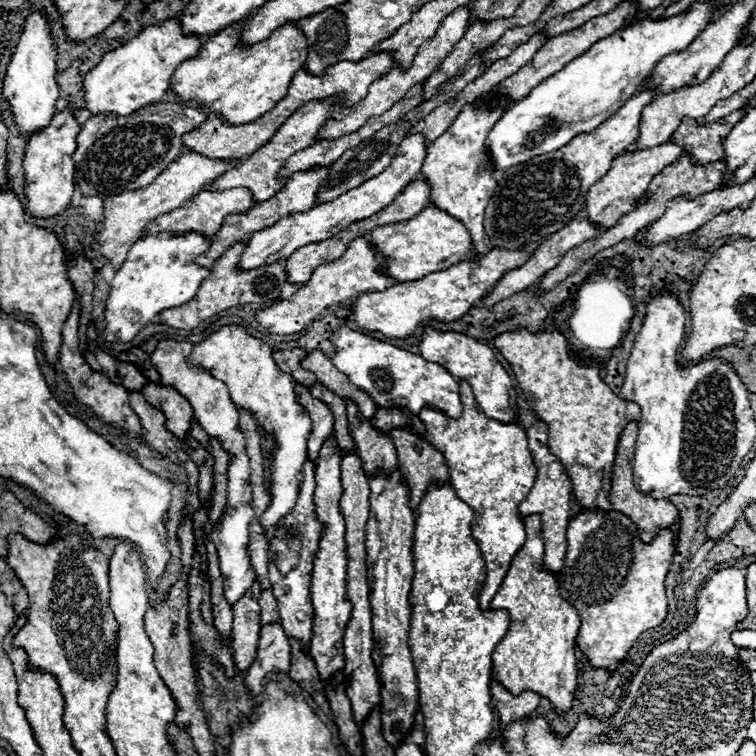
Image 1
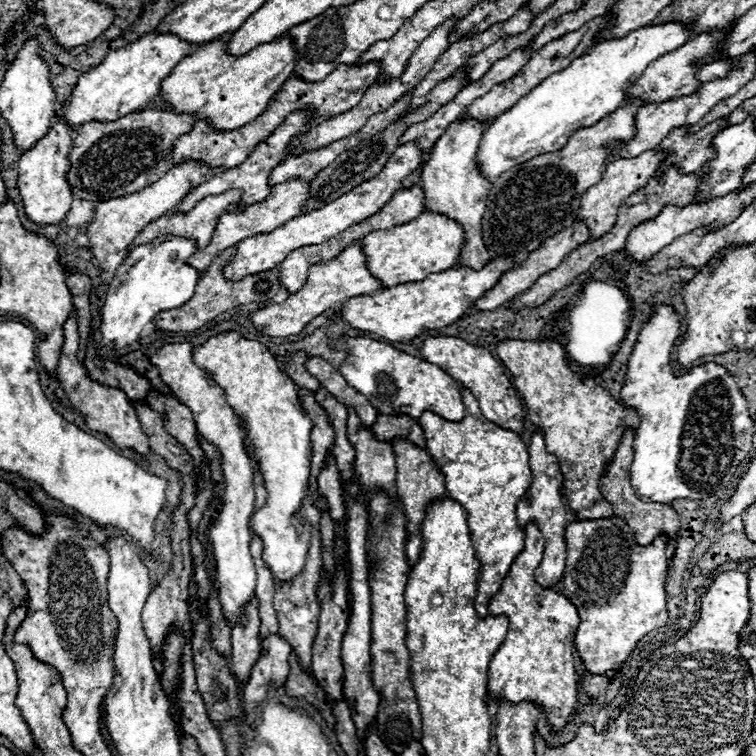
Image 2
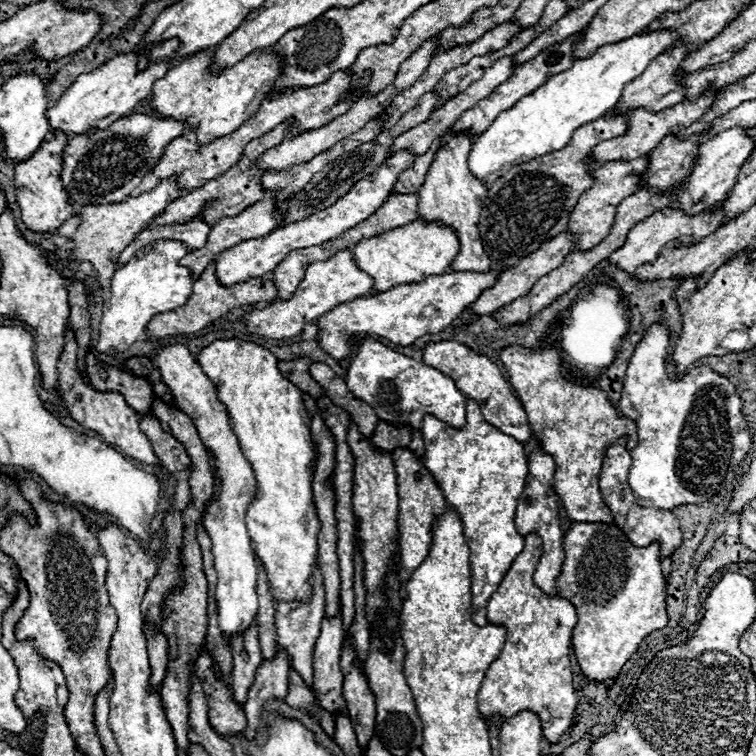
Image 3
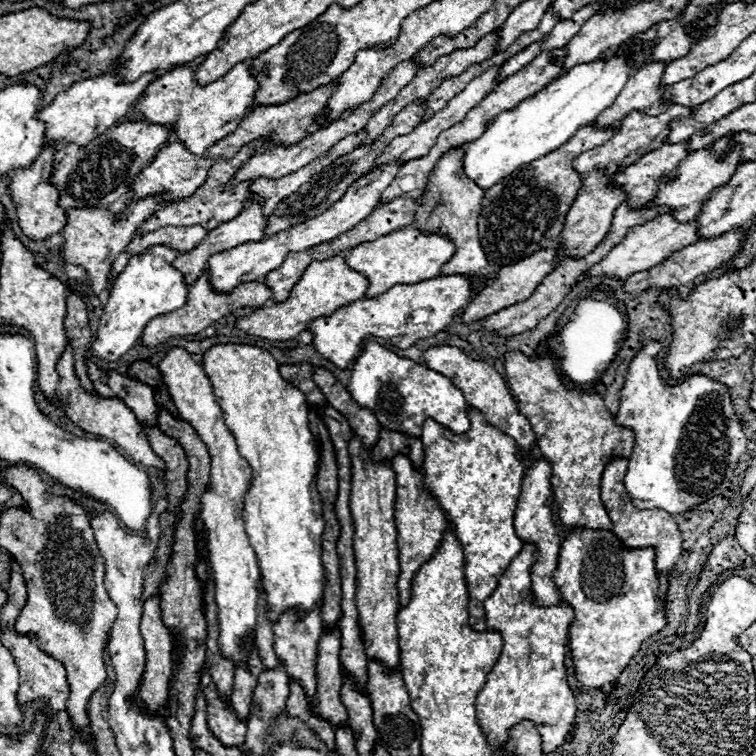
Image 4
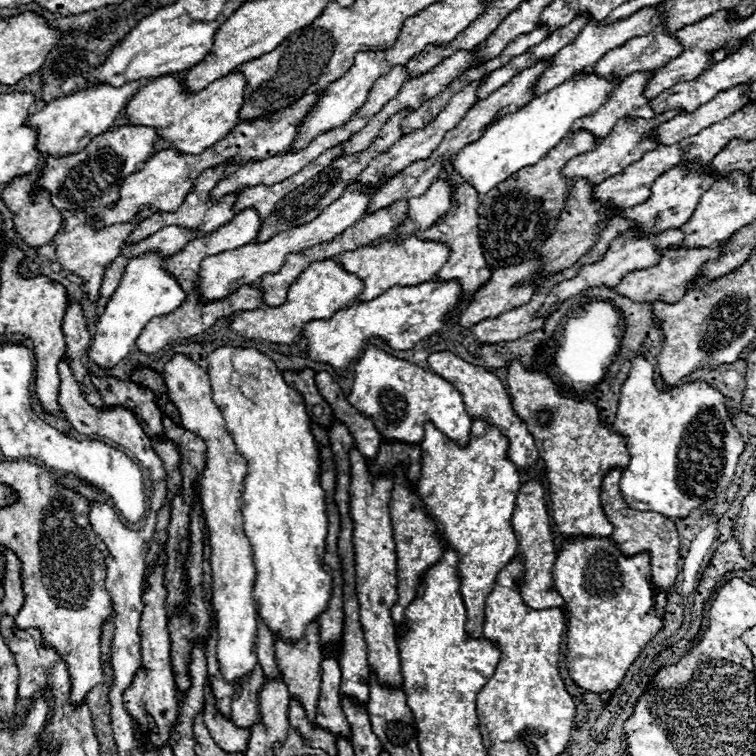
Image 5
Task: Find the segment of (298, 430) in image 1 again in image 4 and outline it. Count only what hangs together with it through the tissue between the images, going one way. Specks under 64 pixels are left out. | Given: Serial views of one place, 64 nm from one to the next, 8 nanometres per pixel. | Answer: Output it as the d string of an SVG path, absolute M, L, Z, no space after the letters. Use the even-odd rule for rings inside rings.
M216 344L204 352L202 368L208 374L216 402L222 406L226 424L236 438L240 454L252 466L252 482L248 498L244 500L244 524L250 544L256 552L262 588L268 600L268 618L276 622L282 610L294 606L300 610L310 610L322 598L326 576L322 566L322 532L324 518L322 506L316 490L316 468L318 468L318 448L314 436L308 428L308 404L306 396L284 380L278 372L278 362L268 350L246 344Z

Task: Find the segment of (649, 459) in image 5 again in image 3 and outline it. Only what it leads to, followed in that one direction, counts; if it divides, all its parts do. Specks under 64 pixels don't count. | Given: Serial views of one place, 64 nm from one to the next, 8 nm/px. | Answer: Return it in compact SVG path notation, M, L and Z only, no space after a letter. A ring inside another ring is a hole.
M652 324L642 340L638 342L624 380L624 390L618 402L618 410L622 416L630 416L630 420L638 426L638 444L632 448L632 466L628 472L628 484L634 492L640 506L656 506L672 510L678 504L690 502L706 502L720 490L728 488L734 480L734 468L742 462L742 458L750 450L750 432L748 422L742 414L742 400L734 388L734 384L714 372L710 366L700 366L690 370L688 376L680 380L672 380L666 374L666 356L670 344L672 330L664 324Z

